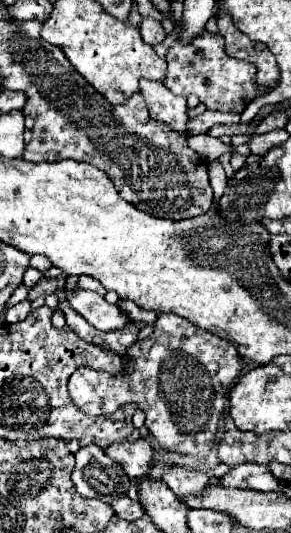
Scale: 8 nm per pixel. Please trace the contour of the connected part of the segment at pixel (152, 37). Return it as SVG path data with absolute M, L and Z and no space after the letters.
M144 18L142 24L140 24L140 34L142 34L142 40L150 46L156 46L160 44L164 38L166 38L166 32L162 28L162 24L154 18Z

